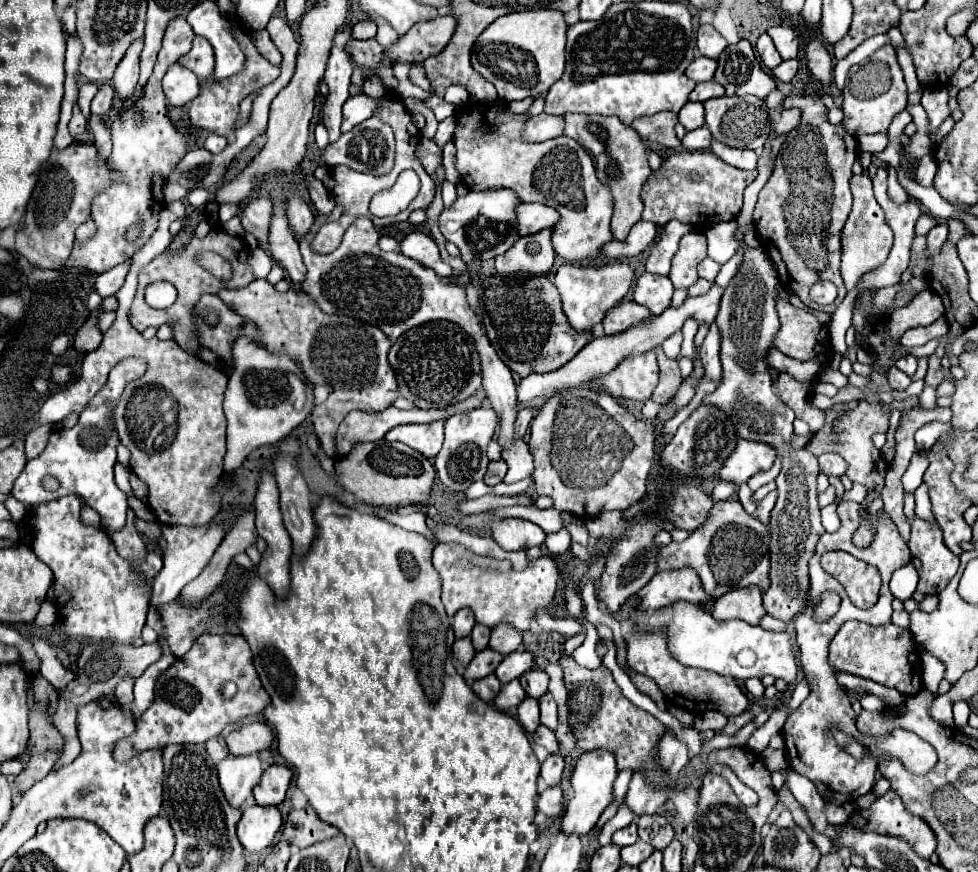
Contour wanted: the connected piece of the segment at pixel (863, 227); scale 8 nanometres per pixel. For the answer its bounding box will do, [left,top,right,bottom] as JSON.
[841,175,893,289]

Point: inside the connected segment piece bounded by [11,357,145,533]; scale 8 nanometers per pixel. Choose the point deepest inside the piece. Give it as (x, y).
(81, 459)

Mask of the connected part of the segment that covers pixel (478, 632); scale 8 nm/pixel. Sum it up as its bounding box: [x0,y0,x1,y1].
[471,625,491,651]

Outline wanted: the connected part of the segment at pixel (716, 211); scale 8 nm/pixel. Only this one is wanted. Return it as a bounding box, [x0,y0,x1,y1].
[641,151,757,231]

